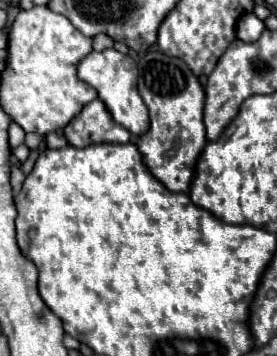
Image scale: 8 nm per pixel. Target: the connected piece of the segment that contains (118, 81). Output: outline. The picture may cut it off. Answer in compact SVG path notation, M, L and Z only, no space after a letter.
M106 48L102 52L92 50L78 64L78 78L84 80L86 84L90 84L92 88L96 88L98 98L106 104L112 118L120 126L128 128L134 136L140 136L140 132L148 130L148 108L140 100L140 94L136 88L136 62L130 56L120 54L114 48Z

